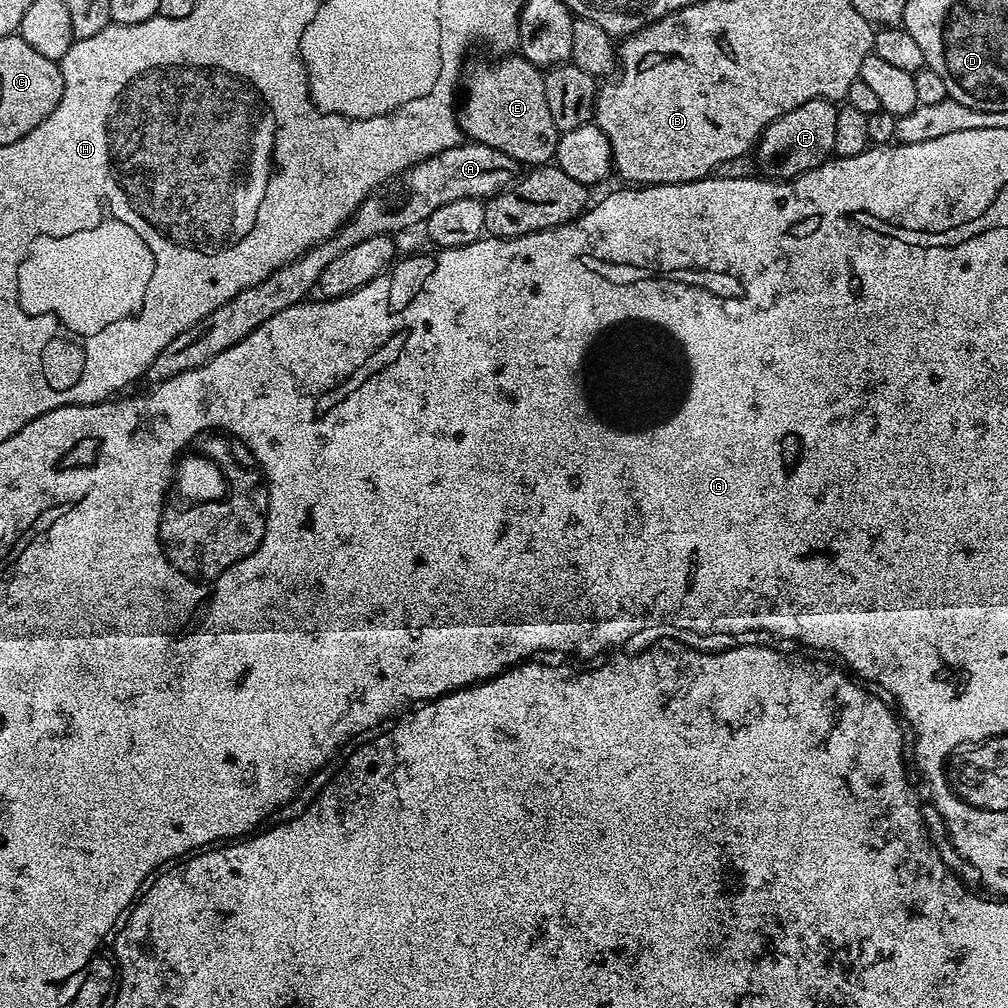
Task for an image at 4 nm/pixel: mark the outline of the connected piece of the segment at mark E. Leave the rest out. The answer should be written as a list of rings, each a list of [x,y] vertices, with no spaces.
[[[508,54],[497,60],[500,60],[497,64],[484,64],[476,69],[468,80],[468,101],[464,104],[464,116],[472,131],[471,139],[477,144],[502,150],[502,154],[514,158],[521,165],[547,165],[556,155],[558,131],[550,116],[550,109],[546,106],[544,72],[520,54]]]

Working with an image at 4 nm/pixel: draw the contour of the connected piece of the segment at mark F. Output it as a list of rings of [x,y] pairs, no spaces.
[[[811,100],[767,124],[754,149],[754,157],[764,171],[761,173],[779,182],[795,180],[820,167],[833,155],[834,126],[838,122],[836,109],[831,100]]]

